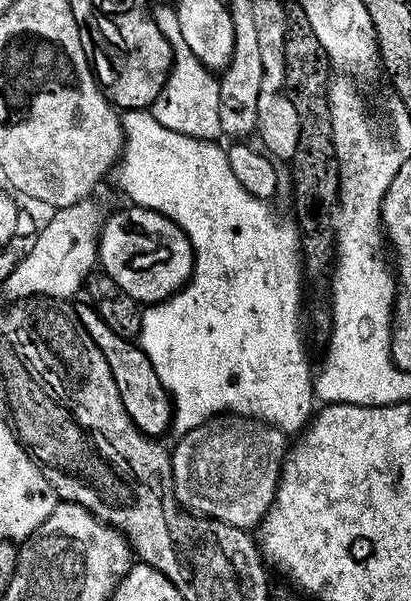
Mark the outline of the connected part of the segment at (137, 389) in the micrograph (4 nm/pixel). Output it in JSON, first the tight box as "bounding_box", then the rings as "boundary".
{"bounding_box":[75,303,173,438],"boundary":[[[81,303],[75,305],[75,314],[79,316],[79,322],[91,332],[103,354],[107,356],[109,367],[113,371],[113,379],[119,388],[121,403],[125,403],[125,411],[129,419],[141,432],[148,437],[162,438],[166,429],[170,430],[173,425],[173,410],[171,408],[171,396],[163,385],[163,380],[157,375],[153,363],[147,357],[147,350],[140,349],[134,340],[122,337],[99,318],[90,304]]]}

